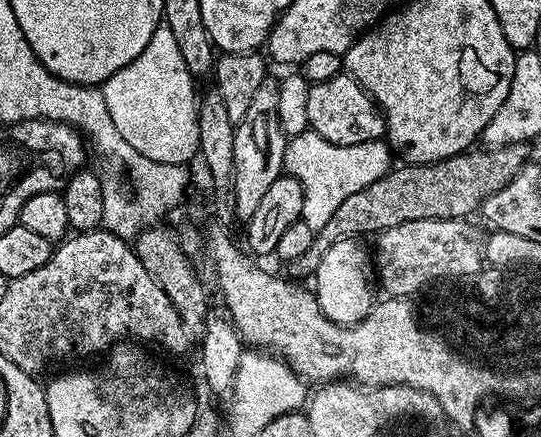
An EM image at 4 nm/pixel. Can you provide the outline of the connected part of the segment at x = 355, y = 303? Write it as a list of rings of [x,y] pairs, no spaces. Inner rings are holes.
[[[351,237],[334,243],[334,247],[330,247],[326,255],[322,255],[322,263],[318,263],[318,271],[314,275],[316,301],[321,311],[335,325],[357,325],[372,310],[374,304],[374,298],[372,298],[374,281],[370,276],[374,261],[369,250],[367,253],[360,245],[363,244]]]

